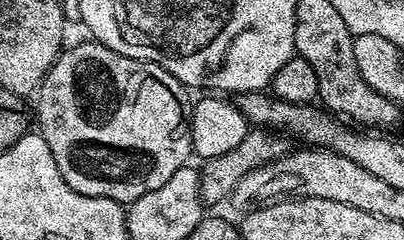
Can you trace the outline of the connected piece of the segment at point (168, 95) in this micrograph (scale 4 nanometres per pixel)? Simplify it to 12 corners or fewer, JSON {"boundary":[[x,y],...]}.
{"boundary":[[88,41],[39,86],[77,193],[124,205],[192,158],[188,88]]}

